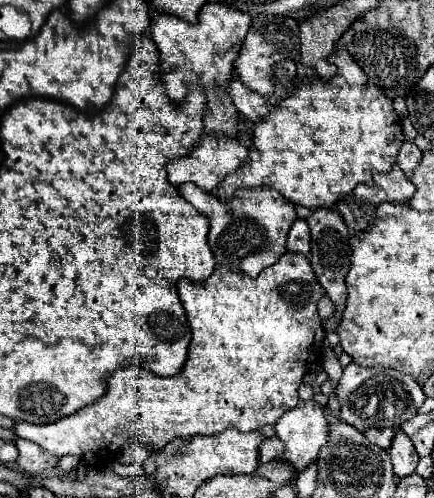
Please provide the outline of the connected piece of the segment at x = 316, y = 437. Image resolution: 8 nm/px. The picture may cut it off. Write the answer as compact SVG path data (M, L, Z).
M300 400L298 406L294 406L290 412L286 412L278 422L276 422L276 436L284 442L286 450L284 456L296 466L296 470L304 470L310 462L318 458L318 450L322 444L326 444L328 428L326 428L326 416L324 408L316 400Z

